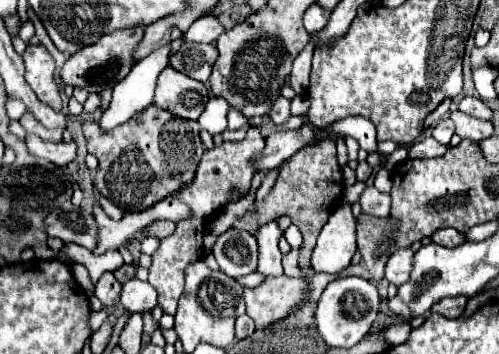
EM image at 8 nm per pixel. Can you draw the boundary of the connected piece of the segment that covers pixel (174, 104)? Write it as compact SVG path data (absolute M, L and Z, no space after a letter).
M167 66L157 78L153 104L163 110L169 110L179 118L197 120L209 100L207 94L209 92L205 84Z

